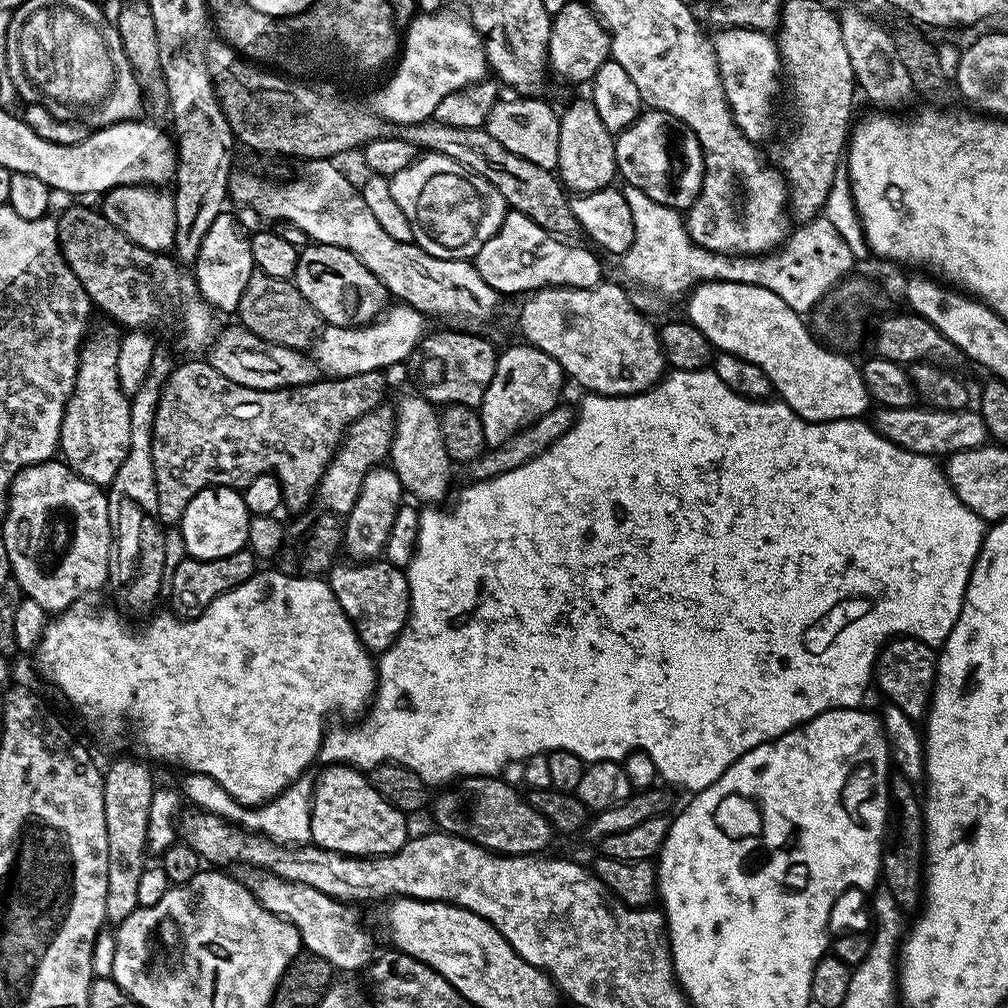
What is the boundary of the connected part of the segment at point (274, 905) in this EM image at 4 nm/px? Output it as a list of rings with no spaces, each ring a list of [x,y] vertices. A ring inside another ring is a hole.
[[[248,868],[241,872],[244,873],[239,873],[238,879],[248,887],[250,894],[254,894],[266,910],[291,922],[298,930],[301,945],[318,958],[330,962],[333,969],[356,972],[373,959],[372,936],[356,921],[355,914],[348,909],[351,907],[345,901],[322,894],[322,890],[314,890],[314,886],[290,882],[265,868]]]

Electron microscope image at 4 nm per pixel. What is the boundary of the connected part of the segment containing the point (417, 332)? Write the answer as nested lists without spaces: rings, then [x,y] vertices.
[[[396,302],[385,307],[382,315],[370,324],[324,324],[310,345],[310,356],[320,367],[321,373],[328,378],[380,372],[403,360],[405,363],[411,357],[426,335],[424,324],[426,318],[421,312],[408,304]]]

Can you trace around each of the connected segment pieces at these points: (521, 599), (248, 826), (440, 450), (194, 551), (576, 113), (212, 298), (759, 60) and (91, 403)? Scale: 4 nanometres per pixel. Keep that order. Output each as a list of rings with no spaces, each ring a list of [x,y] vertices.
[[[701,370],[701,371],[699,371],[699,372],[677,372],[677,371],[673,371],[673,372],[672,372],[672,373],[671,373],[671,374],[668,374],[668,375],[665,375],[665,376],[664,376],[664,377],[663,377],[663,379],[662,379],[662,380],[660,380],[660,382],[659,382],[659,383],[657,383],[657,384],[654,384],[654,385],[653,385],[653,387],[652,387],[652,388],[648,388],[648,389],[646,389],[646,391],[644,391],[644,392],[642,392],[642,393],[636,393],[636,394],[634,394],[634,395],[633,395],[633,396],[600,396],[600,395],[593,395],[593,394],[588,394],[588,395],[585,395],[585,396],[584,396],[584,398],[585,398],[585,400],[584,400],[584,401],[582,401],[582,402],[581,402],[581,404],[580,404],[580,412],[579,412],[579,408],[578,408],[578,411],[577,411],[577,412],[576,412],[576,413],[575,413],[575,416],[574,416],[574,420],[575,420],[575,423],[573,423],[573,425],[572,425],[572,427],[571,427],[571,428],[568,428],[568,429],[567,429],[567,430],[566,430],[566,434],[562,434],[562,435],[561,435],[561,436],[560,436],[560,437],[559,437],[559,438],[557,438],[557,439],[556,439],[556,441],[554,441],[554,443],[553,443],[553,444],[552,444],[552,445],[550,445],[550,447],[548,447],[548,448],[547,448],[547,449],[546,449],[546,451],[545,451],[545,452],[543,452],[543,453],[542,453],[542,454],[538,454],[538,455],[537,455],[537,456],[535,456],[535,458],[534,458],[534,459],[532,459],[532,460],[528,460],[528,461],[527,461],[527,462],[526,462],[526,463],[525,463],[525,464],[523,464],[523,465],[522,465],[522,466],[518,466],[518,467],[517,467],[517,468],[515,468],[515,469],[514,469],[514,470],[506,470],[506,471],[505,471],[505,472],[503,472],[503,473],[502,473],[502,474],[498,474],[498,475],[497,475],[497,476],[492,476],[492,477],[490,477],[490,479],[489,479],[489,480],[477,480],[477,481],[475,481],[475,482],[472,482],[472,483],[469,483],[469,484],[468,484],[468,485],[467,485],[467,486],[468,486],[468,487],[469,487],[469,488],[464,488],[464,489],[462,489],[462,490],[461,490],[461,492],[460,492],[460,497],[458,497],[458,498],[457,498],[457,500],[456,500],[456,501],[454,501],[454,502],[453,502],[453,504],[452,504],[452,509],[450,509],[450,510],[449,510],[449,512],[443,512],[443,510],[442,510],[442,509],[440,509],[440,506],[428,506],[428,507],[425,507],[425,508],[428,508],[428,509],[426,509],[426,510],[425,510],[425,509],[423,509],[423,511],[421,511],[421,512],[420,512],[420,521],[419,521],[419,522],[418,522],[418,530],[417,530],[417,531],[416,531],[416,546],[415,546],[415,548],[413,548],[413,549],[412,549],[412,558],[411,558],[411,560],[409,560],[409,561],[408,561],[408,563],[407,563],[407,565],[406,565],[406,575],[407,575],[407,577],[408,577],[408,620],[407,620],[407,622],[406,622],[406,623],[404,623],[404,629],[403,629],[403,630],[402,630],[402,631],[400,631],[400,637],[398,637],[398,638],[397,638],[397,639],[396,639],[396,640],[395,640],[395,642],[393,642],[393,644],[391,644],[391,645],[390,645],[390,646],[389,646],[389,648],[387,648],[387,650],[385,650],[385,652],[381,652],[381,653],[379,653],[379,656],[378,656],[378,671],[377,671],[377,673],[376,673],[376,691],[375,691],[375,693],[374,693],[374,699],[373,699],[373,701],[372,701],[372,703],[371,703],[371,705],[370,705],[370,707],[369,707],[369,708],[368,708],[368,709],[367,709],[367,712],[366,712],[366,715],[365,715],[365,716],[364,716],[364,717],[363,717],[363,719],[361,719],[361,720],[360,720],[360,721],[359,721],[359,722],[356,722],[356,723],[360,723],[360,722],[361,722],[361,724],[356,724],[356,725],[354,725],[354,726],[353,726],[353,728],[340,728],[340,729],[338,729],[338,730],[337,730],[337,732],[332,732],[332,731],[329,731],[329,732],[328,732],[328,733],[327,733],[327,735],[325,735],[325,737],[324,737],[324,741],[322,741],[322,743],[320,743],[320,754],[319,754],[319,757],[318,757],[318,760],[319,760],[319,763],[321,763],[321,762],[322,762],[322,763],[321,763],[321,765],[324,765],[324,766],[327,766],[327,765],[330,765],[330,764],[349,764],[349,766],[351,766],[351,767],[352,767],[352,768],[359,768],[359,769],[361,769],[361,770],[371,770],[371,769],[373,769],[373,768],[377,768],[377,766],[379,766],[379,765],[380,765],[380,764],[383,764],[383,763],[385,763],[385,762],[387,762],[387,763],[389,763],[389,764],[401,764],[401,765],[402,765],[402,766],[406,766],[406,767],[407,767],[407,768],[409,768],[409,769],[410,769],[410,770],[414,770],[414,774],[418,774],[418,775],[419,775],[419,776],[421,776],[421,777],[422,777],[422,779],[423,779],[423,780],[424,780],[424,782],[425,782],[425,784],[427,784],[427,785],[429,785],[429,786],[435,786],[435,784],[440,784],[440,785],[439,785],[439,786],[444,786],[444,785],[447,785],[447,784],[448,784],[448,783],[449,783],[449,782],[455,782],[455,781],[457,781],[457,780],[459,780],[459,779],[461,779],[461,778],[463,778],[463,777],[465,777],[465,776],[496,776],[496,775],[497,775],[497,774],[500,774],[500,773],[501,773],[501,772],[502,772],[502,770],[503,770],[503,768],[504,768],[504,767],[505,767],[505,766],[506,766],[506,764],[507,764],[507,763],[509,763],[509,762],[511,762],[511,761],[512,761],[512,760],[523,760],[523,761],[525,761],[525,760],[527,760],[527,759],[528,759],[528,757],[529,757],[529,756],[538,756],[538,755],[541,755],[541,754],[547,754],[547,753],[550,753],[550,752],[553,752],[553,751],[554,751],[554,750],[570,750],[570,754],[578,754],[578,758],[579,758],[579,759],[580,759],[580,760],[582,760],[582,761],[585,761],[585,762],[591,762],[591,761],[594,761],[594,760],[615,760],[615,761],[617,761],[617,762],[623,762],[623,760],[624,760],[624,759],[625,759],[625,758],[627,758],[627,756],[628,756],[628,755],[629,755],[629,754],[631,754],[631,752],[634,752],[634,751],[644,751],[644,752],[645,752],[645,753],[646,753],[646,754],[648,754],[648,755],[649,755],[649,756],[650,756],[650,759],[651,759],[651,761],[652,761],[652,762],[654,762],[654,766],[655,766],[655,767],[656,767],[656,774],[657,774],[657,777],[659,777],[659,779],[660,779],[660,780],[661,780],[661,781],[663,781],[663,779],[664,779],[664,780],[665,780],[665,782],[664,782],[664,781],[663,781],[663,783],[664,783],[664,784],[665,784],[665,785],[668,785],[668,784],[673,784],[673,786],[674,786],[674,787],[676,787],[676,788],[685,788],[685,790],[686,790],[686,791],[688,791],[688,794],[695,794],[695,793],[697,793],[697,792],[700,792],[700,791],[701,791],[701,790],[702,790],[702,789],[704,789],[704,788],[708,788],[708,787],[709,787],[709,786],[711,786],[711,785],[712,785],[712,784],[713,784],[713,783],[714,783],[714,782],[718,782],[718,778],[722,778],[722,774],[723,774],[723,773],[724,773],[724,772],[725,772],[725,771],[726,771],[726,770],[727,770],[727,768],[728,768],[728,767],[729,767],[729,766],[731,766],[731,765],[732,765],[732,764],[733,764],[733,763],[734,763],[734,762],[738,762],[738,758],[742,758],[742,754],[746,754],[746,753],[747,753],[747,752],[749,752],[749,751],[750,751],[750,750],[754,750],[754,749],[755,749],[755,748],[757,748],[757,747],[758,747],[758,746],[762,746],[762,745],[763,745],[763,744],[765,744],[765,743],[766,743],[766,742],[770,742],[770,741],[771,741],[771,740],[777,740],[777,739],[778,739],[778,737],[779,737],[779,736],[781,736],[781,735],[782,735],[782,734],[786,734],[786,733],[787,733],[787,732],[788,732],[788,731],[789,731],[789,730],[790,730],[790,729],[792,729],[792,728],[796,728],[796,727],[797,727],[797,726],[798,726],[798,725],[799,725],[799,724],[805,724],[805,723],[806,723],[806,721],[807,721],[807,720],[813,720],[813,718],[815,718],[815,716],[817,716],[817,715],[818,715],[818,714],[822,714],[822,713],[823,713],[823,712],[829,712],[829,711],[830,711],[830,710],[834,710],[834,709],[835,709],[835,708],[859,708],[859,707],[861,707],[861,705],[863,705],[863,704],[864,704],[864,703],[865,703],[865,702],[864,702],[864,701],[863,701],[863,700],[864,700],[864,691],[866,691],[866,690],[867,690],[867,688],[868,688],[868,684],[869,684],[869,688],[870,688],[870,685],[871,685],[871,684],[872,684],[872,683],[873,683],[873,680],[874,680],[874,669],[875,669],[875,667],[876,667],[876,661],[877,661],[877,660],[879,660],[879,658],[880,658],[880,649],[881,649],[881,648],[883,648],[883,647],[884,647],[884,645],[885,645],[885,644],[887,644],[887,643],[888,643],[888,641],[889,641],[889,640],[891,640],[891,639],[893,639],[893,638],[895,638],[895,637],[898,637],[898,636],[913,636],[913,637],[914,637],[914,639],[916,639],[916,640],[921,640],[921,641],[922,641],[922,642],[926,642],[926,643],[927,643],[927,644],[931,644],[931,645],[933,645],[933,646],[942,646],[942,645],[944,645],[944,643],[945,643],[945,642],[946,642],[946,638],[947,638],[947,637],[948,637],[948,635],[949,635],[949,634],[950,634],[950,630],[954,630],[954,622],[958,622],[958,618],[959,618],[959,617],[960,617],[960,611],[961,611],[961,610],[962,610],[962,606],[963,606],[963,605],[964,605],[964,595],[965,595],[965,594],[966,594],[966,586],[967,586],[967,585],[968,585],[968,579],[969,579],[969,578],[970,578],[970,574],[971,574],[971,573],[972,573],[972,567],[973,567],[973,566],[974,566],[974,562],[975,562],[975,561],[976,561],[976,555],[977,555],[977,554],[978,554],[978,553],[980,553],[980,548],[981,548],[981,547],[982,547],[982,545],[984,545],[984,533],[985,533],[985,531],[986,531],[986,524],[985,524],[985,521],[983,521],[983,520],[981,520],[981,518],[980,518],[980,516],[979,516],[979,515],[978,515],[978,514],[974,514],[974,510],[970,510],[970,506],[966,506],[966,505],[965,505],[965,504],[964,504],[964,503],[963,503],[963,502],[962,502],[962,498],[958,498],[958,494],[954,494],[954,490],[953,490],[953,489],[952,489],[952,487],[951,487],[951,486],[950,486],[950,482],[949,482],[949,481],[948,481],[948,477],[947,477],[947,475],[945,475],[945,473],[944,473],[944,472],[943,472],[943,471],[942,471],[942,468],[941,468],[941,465],[940,465],[940,468],[939,468],[939,466],[938,466],[938,465],[936,465],[936,464],[939,464],[939,463],[937,463],[937,461],[936,461],[936,460],[935,460],[935,459],[933,459],[933,457],[931,457],[931,456],[923,456],[923,455],[922,455],[922,454],[920,454],[920,453],[914,453],[914,452],[911,452],[911,451],[910,451],[910,450],[908,450],[908,449],[903,449],[903,448],[902,448],[902,446],[898,446],[898,445],[895,445],[895,444],[894,444],[894,442],[892,442],[892,441],[888,441],[888,440],[887,440],[887,438],[886,438],[886,437],[884,437],[884,436],[881,436],[881,435],[880,435],[880,433],[879,433],[879,432],[877,432],[877,431],[876,431],[876,430],[874,430],[874,428],[873,428],[873,427],[872,427],[872,426],[871,426],[871,425],[870,425],[870,424],[869,424],[869,423],[866,423],[866,424],[863,424],[863,423],[864,423],[864,422],[865,422],[865,421],[864,421],[864,420],[863,420],[863,419],[860,419],[860,418],[857,418],[857,419],[854,419],[854,420],[830,420],[830,421],[827,421],[827,422],[809,422],[809,421],[807,421],[807,420],[804,420],[804,419],[802,419],[802,418],[801,418],[801,417],[800,417],[800,415],[799,415],[799,414],[798,414],[798,413],[796,413],[796,412],[795,412],[795,410],[793,410],[793,409],[792,409],[792,407],[790,407],[790,405],[788,405],[788,404],[786,404],[786,403],[784,403],[784,401],[783,401],[783,400],[781,400],[781,399],[779,399],[779,398],[767,398],[767,399],[749,399],[749,398],[748,398],[748,397],[747,397],[747,396],[741,396],[741,395],[740,395],[740,394],[739,394],[739,393],[737,393],[737,392],[735,392],[735,390],[734,390],[734,389],[731,389],[731,388],[730,388],[730,386],[728,386],[728,385],[727,385],[727,384],[726,384],[726,382],[724,382],[724,381],[720,381],[720,380],[719,380],[719,378],[718,378],[718,377],[717,377],[717,376],[716,376],[716,374],[715,374],[715,373],[714,373],[714,371],[712,371],[712,370]]]
[[[188,772],[185,775],[182,792],[195,809],[201,812],[209,812],[215,816],[220,816],[247,831],[258,832],[261,836],[268,836],[280,844],[289,846],[304,846],[311,841],[310,834],[310,814],[312,813],[312,790],[314,780],[311,775],[299,776],[285,792],[279,792],[273,800],[259,806],[245,806],[237,802],[233,796],[226,794],[214,778],[210,778],[201,772]]]
[[[419,394],[404,396],[394,407],[394,431],[390,466],[398,474],[405,493],[424,502],[440,502],[448,492],[450,457],[442,442],[440,417],[437,409]]]
[[[213,484],[211,488],[203,488],[186,506],[180,515],[178,531],[180,540],[189,557],[193,560],[213,560],[226,558],[226,554],[234,554],[242,550],[248,543],[248,521],[250,513],[241,493],[234,488],[221,484]]]
[[[584,98],[584,100],[574,101],[565,112],[559,113],[559,118],[558,166],[555,171],[560,177],[561,184],[572,194],[583,194],[609,187],[618,176],[616,170],[616,136],[610,130],[606,130],[606,125],[602,123],[602,118],[598,118],[598,110],[594,110],[591,99]]]
[[[231,211],[221,212],[218,218],[210,225],[210,230],[206,230],[206,238],[202,238],[202,250],[198,250],[198,258],[194,265],[194,279],[196,281],[196,291],[201,300],[212,305],[217,313],[235,313],[238,302],[242,302],[242,290],[246,290],[246,282],[250,282],[254,271],[252,263],[252,237],[249,229],[244,229],[240,225],[240,220],[236,216],[231,216]]]
[[[721,28],[715,34],[710,43],[734,122],[749,140],[760,142],[772,128],[772,95],[776,92],[776,79],[782,76],[776,41],[768,32],[755,32],[752,28]]]
[[[112,328],[93,331],[80,349],[76,385],[62,418],[58,449],[63,463],[76,475],[101,486],[112,483],[122,458],[126,458],[126,450],[130,450],[130,400],[120,388],[116,369],[121,333]]]

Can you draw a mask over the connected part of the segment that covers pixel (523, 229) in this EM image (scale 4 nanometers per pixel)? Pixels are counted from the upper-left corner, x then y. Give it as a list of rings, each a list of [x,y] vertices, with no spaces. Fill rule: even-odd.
[[[509,211],[499,230],[478,250],[474,263],[482,282],[486,282],[486,286],[490,286],[498,294],[504,292],[527,294],[536,292],[540,288],[598,287],[606,276],[603,266],[600,265],[601,257],[591,247],[579,248],[572,243],[576,242],[565,242],[563,239],[551,236],[549,232],[542,230],[542,226],[538,226],[538,222],[526,218],[526,214]]]

